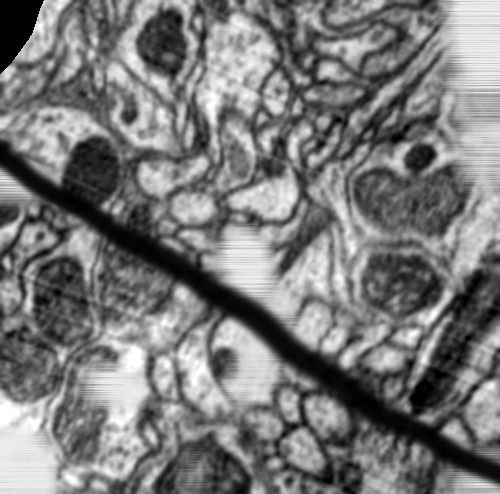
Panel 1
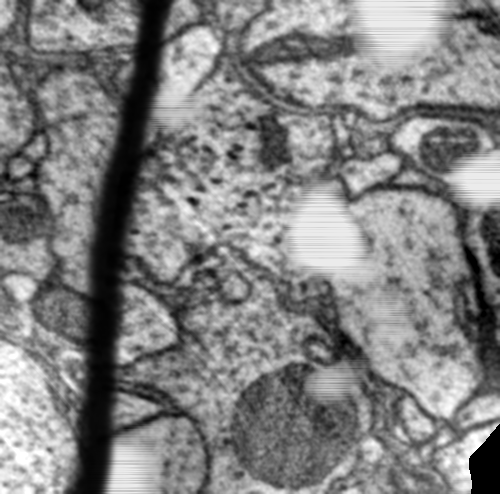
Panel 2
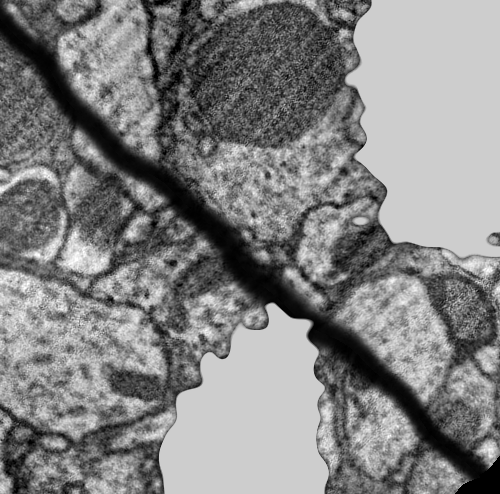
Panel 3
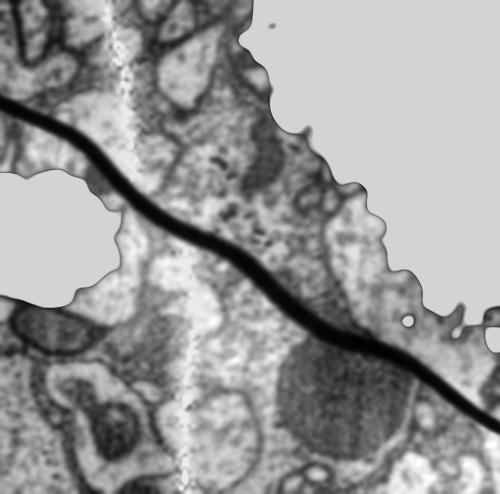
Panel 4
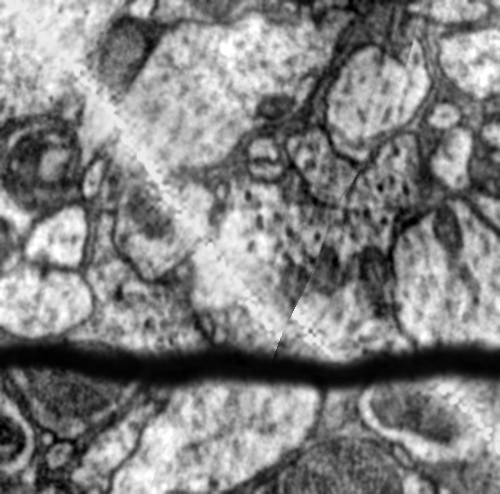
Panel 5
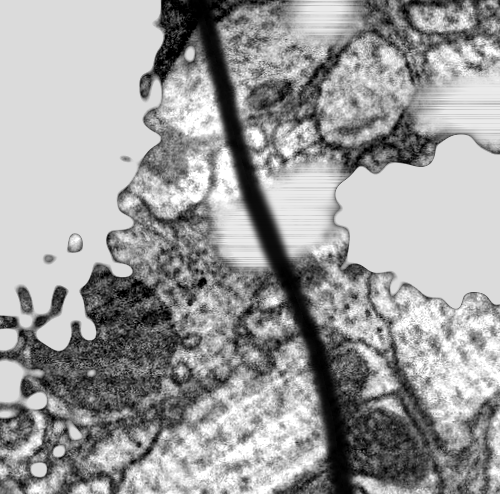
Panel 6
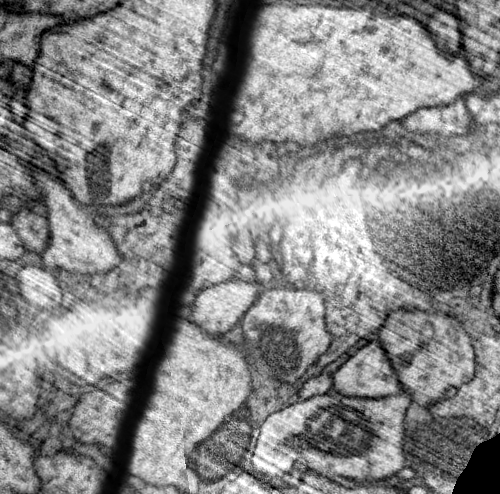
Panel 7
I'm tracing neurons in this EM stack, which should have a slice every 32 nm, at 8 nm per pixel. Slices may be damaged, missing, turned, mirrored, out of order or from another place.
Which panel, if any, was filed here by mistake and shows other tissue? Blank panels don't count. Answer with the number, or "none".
1

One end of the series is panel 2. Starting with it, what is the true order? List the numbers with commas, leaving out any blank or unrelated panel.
2, 4, 7, 3, 6, 5

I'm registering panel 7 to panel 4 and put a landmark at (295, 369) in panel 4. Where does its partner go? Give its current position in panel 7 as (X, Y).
(395, 257)

